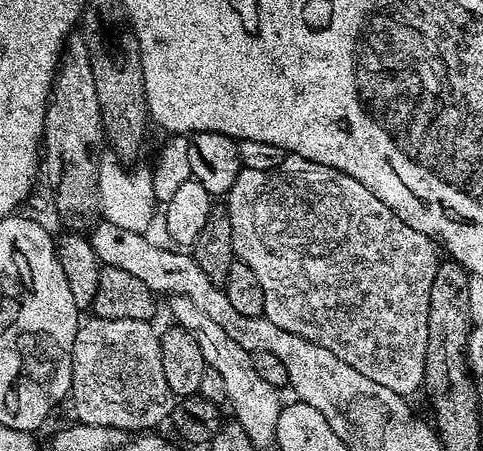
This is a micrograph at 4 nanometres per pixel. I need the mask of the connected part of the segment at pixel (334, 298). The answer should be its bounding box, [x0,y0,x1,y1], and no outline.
[225,154,441,396]

